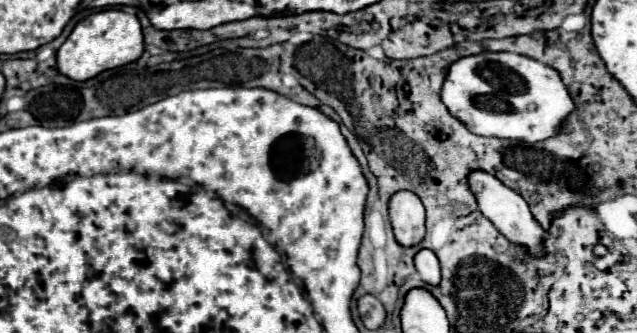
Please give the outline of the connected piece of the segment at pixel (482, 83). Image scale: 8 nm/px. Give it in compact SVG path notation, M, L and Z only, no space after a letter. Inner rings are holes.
M492 51L468 55L468 57L454 61L448 67L446 79L442 83L440 99L446 105L446 109L450 111L450 115L456 117L458 121L462 121L468 131L472 131L476 135L484 135L484 137L518 139L518 141L528 141L528 143L536 143L536 141L556 135L560 125L564 123L566 115L574 109L574 103L556 69L552 69L536 59L530 59L526 55L492 53Z

